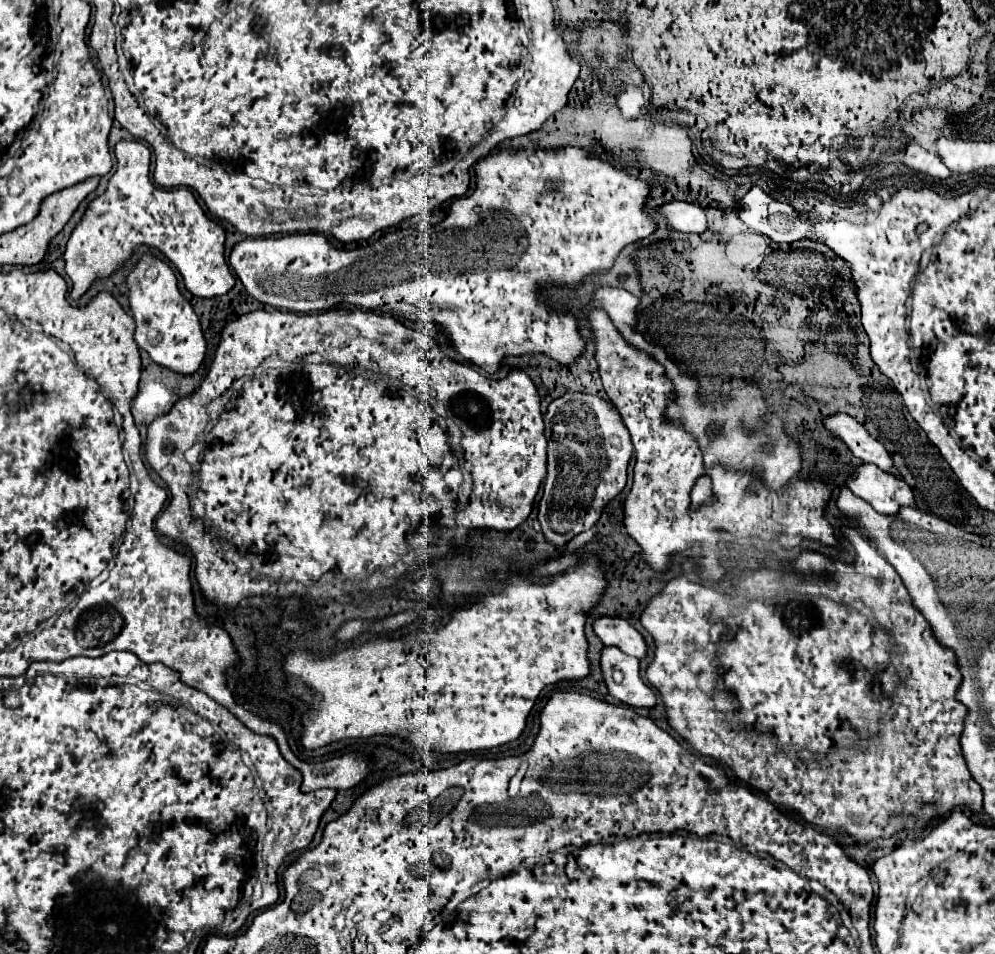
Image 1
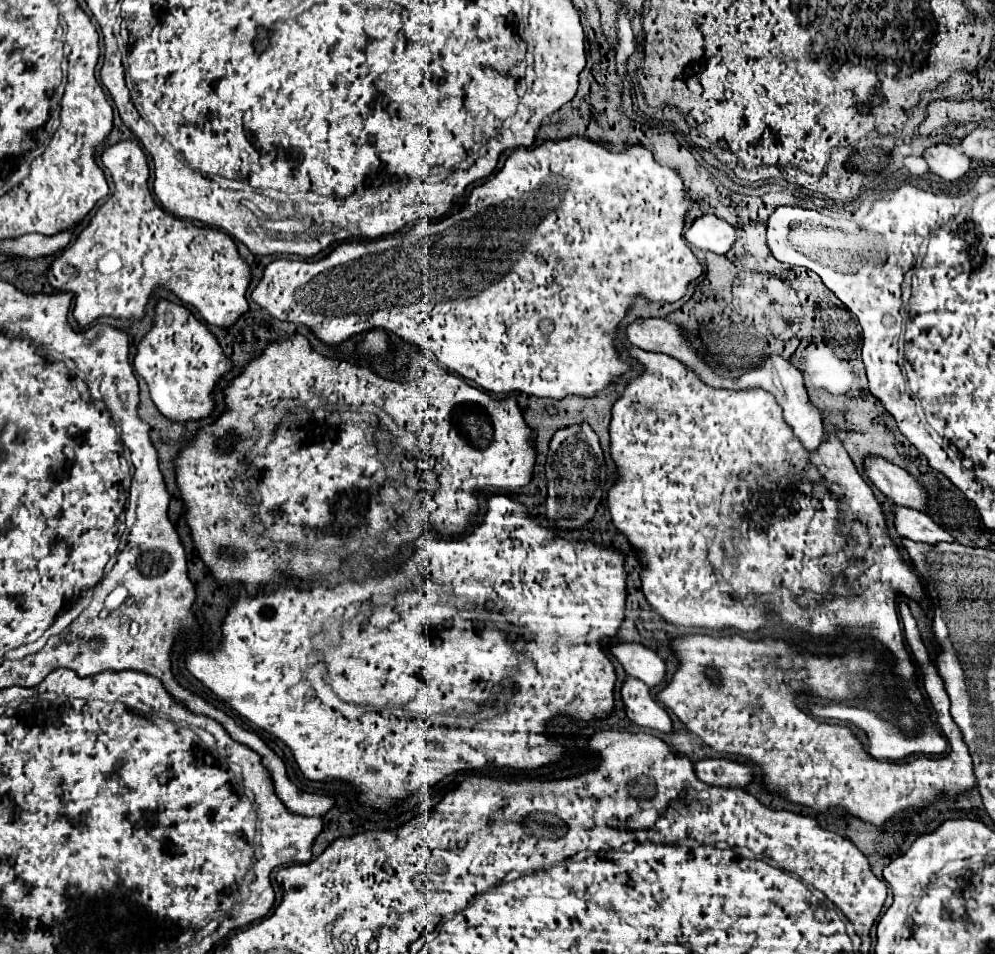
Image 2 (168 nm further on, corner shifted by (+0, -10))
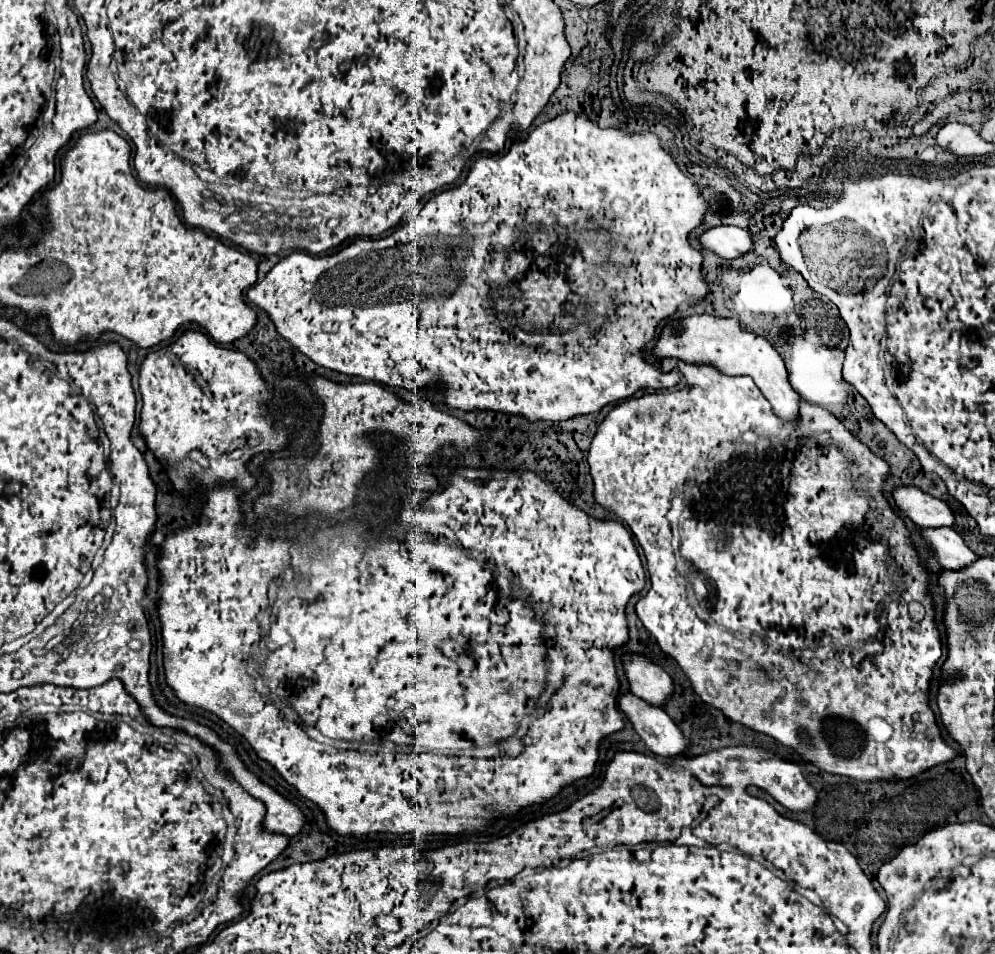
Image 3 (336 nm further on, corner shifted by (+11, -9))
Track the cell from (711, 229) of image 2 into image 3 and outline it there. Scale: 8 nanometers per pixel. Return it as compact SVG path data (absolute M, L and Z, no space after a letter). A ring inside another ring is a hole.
M718 226L718 228L710 228L702 234L700 238L702 246L712 250L714 254L722 256L722 258L740 258L744 254L748 254L754 246L754 240L750 236L750 232L736 228L736 226Z

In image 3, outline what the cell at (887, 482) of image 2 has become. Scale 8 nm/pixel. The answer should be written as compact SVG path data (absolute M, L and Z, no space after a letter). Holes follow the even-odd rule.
M914 486L896 488L894 502L920 528L942 528L954 524L954 512L944 500L928 496Z

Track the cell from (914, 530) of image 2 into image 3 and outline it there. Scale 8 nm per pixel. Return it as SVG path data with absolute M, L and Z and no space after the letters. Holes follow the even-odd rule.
M926 528L922 536L932 546L940 564L948 570L960 570L978 560L978 554L974 554L952 528Z

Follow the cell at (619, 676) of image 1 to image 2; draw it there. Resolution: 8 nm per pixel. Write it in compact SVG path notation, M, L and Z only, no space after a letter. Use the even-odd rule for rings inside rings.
M631 675L625 677L623 687L621 687L621 701L625 705L627 717L635 725L647 727L647 729L659 729L665 733L671 731L671 717L651 697L649 687L637 677L631 677Z

